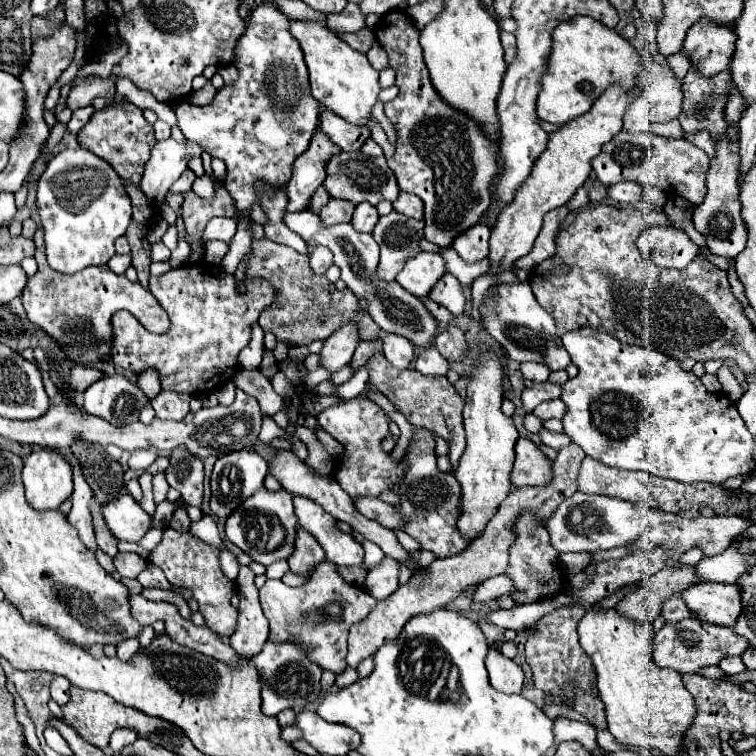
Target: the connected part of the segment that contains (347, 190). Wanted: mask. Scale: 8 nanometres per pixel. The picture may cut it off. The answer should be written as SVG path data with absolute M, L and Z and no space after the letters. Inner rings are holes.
M343 151L337 157L333 157L327 165L327 179L323 185L335 199L345 199L351 201L353 205L359 205L363 201L377 205L381 197L387 201L395 201L399 195L395 173L389 169L385 157L367 157L361 151L353 151L353 153Z

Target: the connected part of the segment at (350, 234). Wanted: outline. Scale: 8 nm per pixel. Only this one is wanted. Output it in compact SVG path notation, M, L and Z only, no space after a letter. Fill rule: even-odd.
M309 209L301 213L285 213L283 217L285 225L299 233L307 243L325 245L333 253L333 263L341 267L341 279L347 283L347 287L363 301L367 301L367 311L371 319L385 331L385 333L397 333L407 337L415 347L425 349L433 345L435 333L437 333L437 321L427 311L427 307L409 291L405 291L397 281L381 281L377 277L377 265L379 265L379 245L375 243L371 233L357 233L351 223L333 225L329 229L321 227L319 217L311 213Z

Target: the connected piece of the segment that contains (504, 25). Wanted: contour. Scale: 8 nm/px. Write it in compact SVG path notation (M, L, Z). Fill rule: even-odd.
M484 5L484 8L490 13L490 15L497 21L498 24L500 24L501 29L513 33L515 32L515 29L517 29L517 25L515 23L515 20L510 18L500 19L496 13L494 12L493 7L488 7Z

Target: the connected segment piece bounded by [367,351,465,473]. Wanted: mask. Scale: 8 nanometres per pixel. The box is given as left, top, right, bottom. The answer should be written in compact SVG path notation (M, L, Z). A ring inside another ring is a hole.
M377 351L375 355L369 357L367 361L367 371L369 371L369 383L375 385L405 417L411 425L423 427L431 431L437 437L447 437L449 443L449 461L451 461L451 473L457 471L457 461L461 459L465 451L465 431L463 431L463 399L455 391L451 383L447 383L445 377L431 377L423 375L415 369L395 369L383 355L383 351Z

